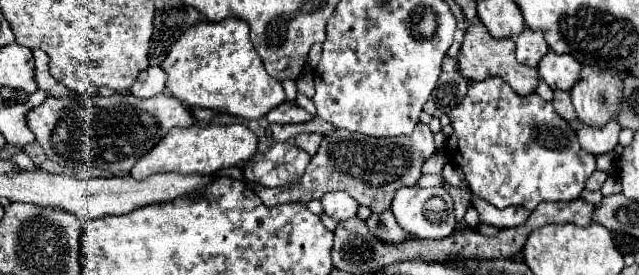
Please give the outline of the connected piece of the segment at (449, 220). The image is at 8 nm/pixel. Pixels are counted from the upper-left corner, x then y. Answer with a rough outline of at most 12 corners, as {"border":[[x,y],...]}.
{"border":[[401,187],[391,203],[413,237],[443,239],[455,229],[443,187]]}

